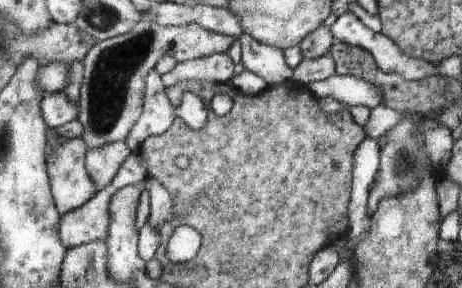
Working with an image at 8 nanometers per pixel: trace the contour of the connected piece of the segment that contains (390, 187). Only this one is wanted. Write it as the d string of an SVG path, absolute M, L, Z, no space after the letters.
M404 113L400 124L387 132L387 141L380 147L380 166L378 172L373 174L373 182L369 192L367 213L369 218L376 212L379 202L384 197L396 197L400 193L408 193L421 181L427 173L431 173L431 162L422 142L421 132L418 136L412 136L415 124L420 117L412 113Z

